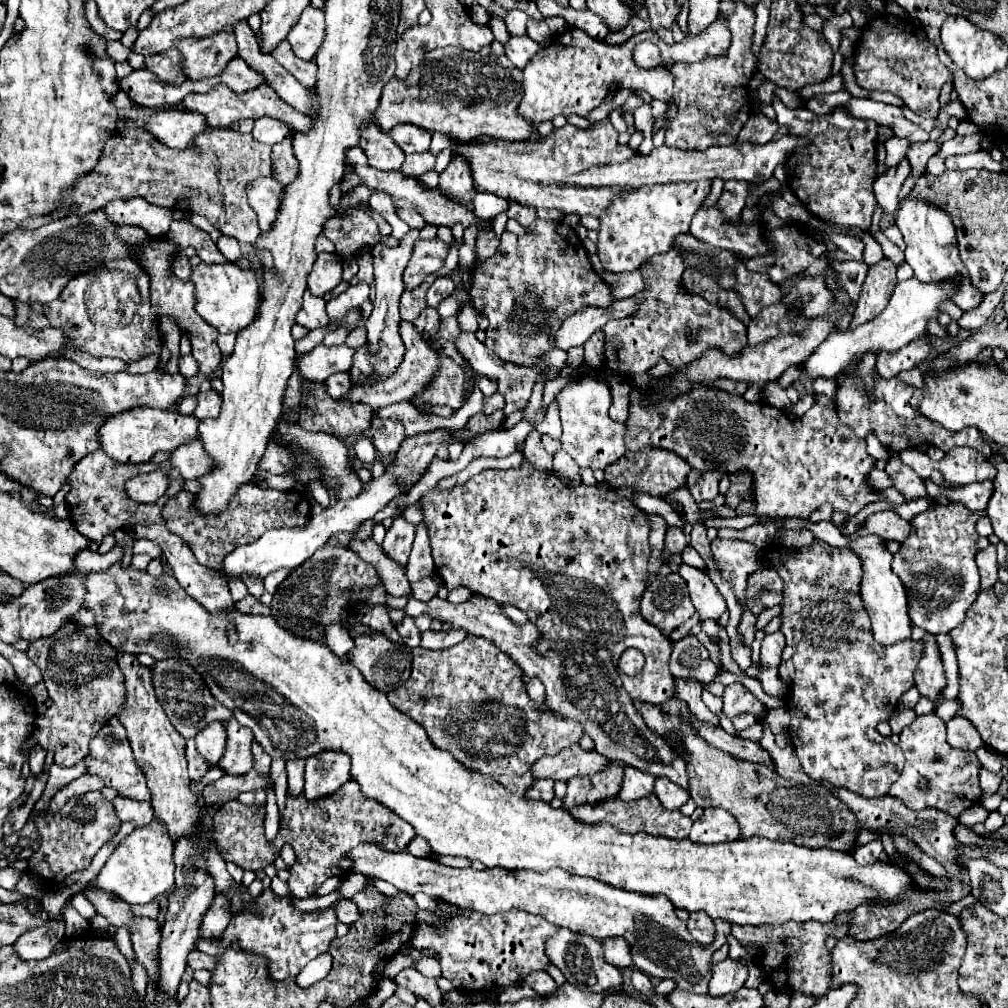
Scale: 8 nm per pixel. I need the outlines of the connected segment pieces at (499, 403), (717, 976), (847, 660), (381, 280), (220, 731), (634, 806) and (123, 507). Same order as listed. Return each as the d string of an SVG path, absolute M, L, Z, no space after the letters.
M497 391L493 396L484 398L483 414L489 416L489 414L493 414L497 410L503 410L504 407L504 397Z
M723 960L713 966L713 978L709 982L711 996L725 996L729 992L737 992L743 988L749 972L737 960Z
M815 540L811 546L797 550L781 544L769 544L763 550L763 556L783 578L781 632L787 646L795 650L793 664L797 672L789 686L787 706L791 724L787 732L801 766L813 780L827 780L837 788L863 794L863 798L881 798L899 778L905 756L897 744L877 732L877 722L889 720L901 694L913 686L913 674L923 654L923 646L921 642L895 642L891 646L879 646L879 642L875 642L869 616L859 598L861 562L847 546L833 548L823 540Z
M409 230L409 234L401 240L401 244L397 248L387 248L387 246L373 246L371 254L373 254L373 266L375 266L375 286L377 286L377 294L373 300L373 314L369 316L369 320L365 322L367 328L367 344L369 344L369 352L371 352L371 374L365 378L365 382L359 384L367 384L373 386L377 382L383 382L385 378L393 376L395 370L399 368L403 354L405 354L405 346L403 340L399 336L399 298L405 290L403 286L403 270L411 258L411 248L415 244L415 240L419 238L419 230Z
M211 722L207 728L197 732L195 744L197 744L199 754L209 764L217 764L225 752L225 744L227 744L227 730L225 730L223 722Z
M649 794L647 798L643 798L639 802L631 802L631 804L623 804L619 798L611 798L611 800L607 800L605 804L599 804L599 806L583 804L583 806L577 806L575 810L571 810L571 814L581 822L591 822L591 824L609 822L609 824L613 824L615 828L619 828L621 832L627 832L627 834L645 832L645 834L667 836L667 838L677 838L677 840L687 838L689 830L693 826L693 820L689 816L683 816L679 810L665 810L661 806L661 802L655 798L655 794Z
M95 450L93 454L85 456L83 462L79 462L71 476L69 476L69 484L71 484L71 492L67 494L65 502L69 506L70 520L75 524L75 528L89 540L95 540L97 544L103 542L105 534L113 534L115 530L125 530L131 526L149 526L149 524L163 524L163 516L161 516L161 508L167 500L167 496L163 496L159 500L159 504L137 504L133 500L129 500L129 496L125 494L125 482L131 476L139 474L139 466L131 466L131 464L119 464L113 462L111 458L105 458L103 450Z

